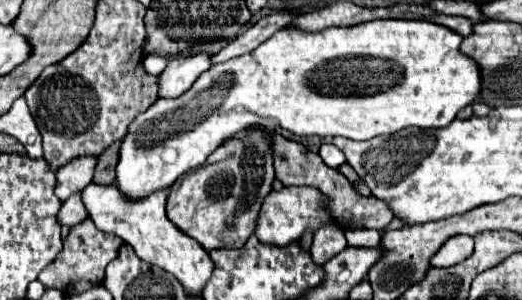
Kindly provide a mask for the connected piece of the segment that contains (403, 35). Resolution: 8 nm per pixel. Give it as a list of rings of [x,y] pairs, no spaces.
[[[380,19],[370,21],[370,23],[362,23],[362,25],[354,25],[354,27],[330,27],[320,33],[302,33],[296,29],[280,29],[278,33],[274,33],[274,37],[264,41],[252,53],[246,53],[242,57],[234,57],[234,61],[222,63],[222,65],[218,65],[218,69],[212,69],[212,91],[188,91],[186,95],[180,95],[176,99],[160,99],[156,105],[152,105],[152,121],[134,121],[122,141],[120,161],[116,167],[116,185],[130,199],[142,199],[158,189],[168,189],[180,175],[184,175],[190,169],[200,167],[208,159],[208,155],[216,147],[220,147],[226,139],[234,137],[236,133],[244,131],[248,127],[264,127],[268,131],[282,127],[282,129],[296,133],[296,135],[318,135],[324,139],[336,137],[336,135],[320,135],[320,133],[344,133],[340,137],[346,137],[352,141],[368,141],[376,135],[392,135],[392,133],[396,133],[404,127],[410,127],[410,125],[422,127],[422,129],[446,127],[450,121],[456,119],[456,113],[462,107],[474,103],[480,97],[480,67],[476,65],[474,59],[470,59],[468,55],[464,55],[460,51],[460,43],[462,43],[460,33],[454,33],[452,29],[446,29],[438,23],[424,20]]]

